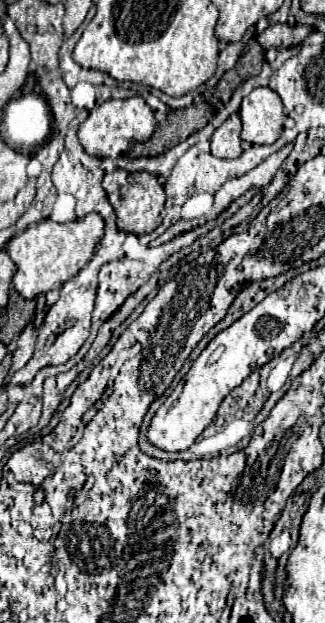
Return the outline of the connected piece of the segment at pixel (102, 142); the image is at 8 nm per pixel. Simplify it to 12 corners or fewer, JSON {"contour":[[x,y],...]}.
{"contour":[[142,96],[106,100],[78,128],[92,156],[116,160],[156,130]]}

